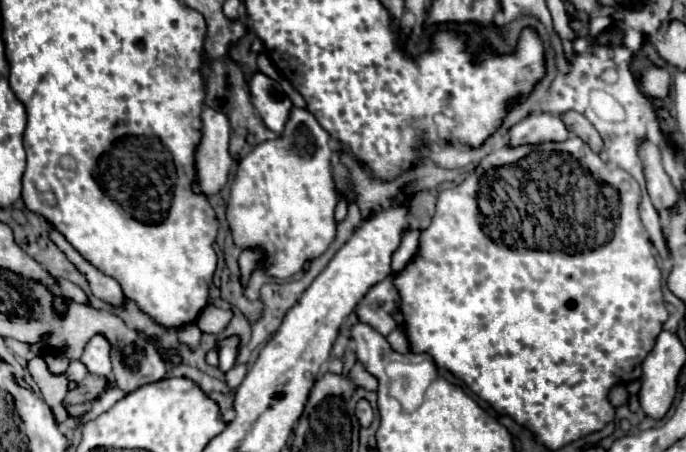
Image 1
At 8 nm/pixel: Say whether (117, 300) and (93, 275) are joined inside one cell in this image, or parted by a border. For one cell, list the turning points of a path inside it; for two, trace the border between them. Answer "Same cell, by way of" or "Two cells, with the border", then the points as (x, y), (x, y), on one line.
Same cell, by way of (102, 290)

